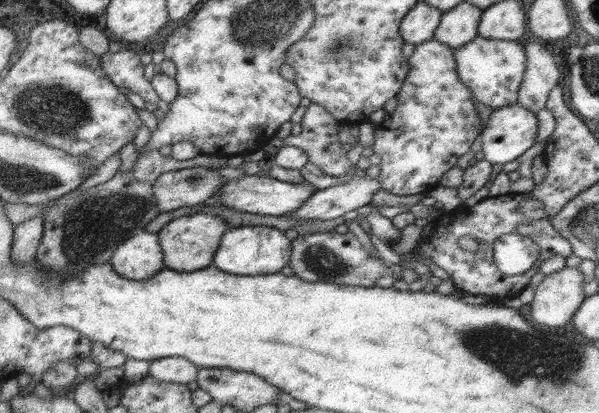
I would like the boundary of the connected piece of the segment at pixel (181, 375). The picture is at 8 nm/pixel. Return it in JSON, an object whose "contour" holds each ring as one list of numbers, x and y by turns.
{"contour":[[169,357,149,362,148,375,164,383,186,384,197,381,200,368,186,358]]}

